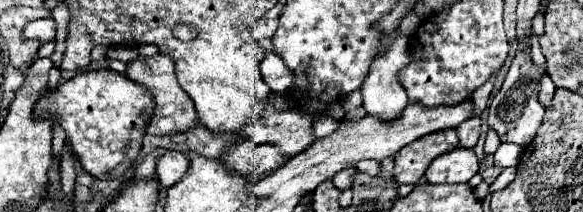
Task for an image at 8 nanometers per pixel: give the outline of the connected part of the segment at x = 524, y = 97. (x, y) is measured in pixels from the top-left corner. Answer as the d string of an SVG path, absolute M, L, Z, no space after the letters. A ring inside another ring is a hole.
M519 47L517 49L517 55L513 57L513 63L511 63L511 69L505 77L505 83L501 87L501 91L493 97L491 105L489 105L489 127L497 131L499 139L503 143L515 143L519 147L527 147L539 125L541 125L541 119L543 119L543 113L545 109L541 107L539 103L539 79L545 75L545 69L537 67L531 59L531 53L529 53L529 47Z

